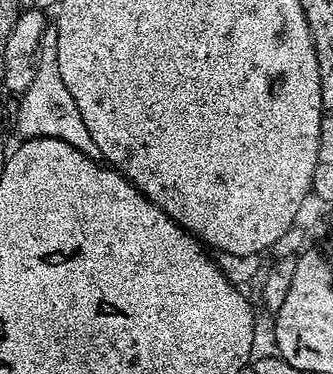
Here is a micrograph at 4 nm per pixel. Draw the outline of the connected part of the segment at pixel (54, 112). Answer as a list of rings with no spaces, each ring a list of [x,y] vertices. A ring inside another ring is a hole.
[[[54,33],[42,36],[36,77],[32,77],[32,85],[28,85],[19,98],[22,99],[18,103],[19,136],[22,139],[54,137],[56,141],[68,141],[68,145],[80,149],[80,153],[97,156],[96,141],[92,141],[92,133],[88,133],[88,125],[84,125],[84,117],[80,117],[80,109],[76,109],[76,101],[72,101],[72,93],[68,93],[68,85],[64,85],[64,77],[60,77],[60,65],[56,61],[57,40]]]

